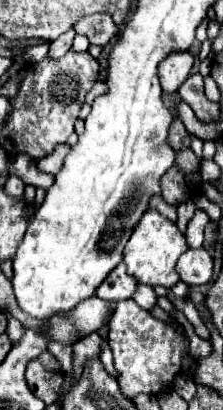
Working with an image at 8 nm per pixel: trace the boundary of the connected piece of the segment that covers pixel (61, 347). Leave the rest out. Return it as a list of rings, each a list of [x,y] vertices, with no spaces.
[[[48,342],[48,350],[54,354],[54,358],[62,364],[64,374],[72,374],[72,344],[62,342]]]

